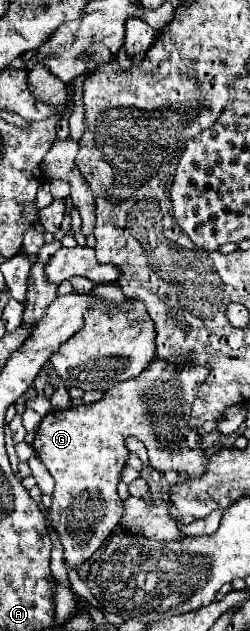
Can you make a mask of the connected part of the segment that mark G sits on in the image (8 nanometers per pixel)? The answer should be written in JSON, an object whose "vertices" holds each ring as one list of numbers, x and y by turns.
{"vertices":[[154,358,138,378,130,378,116,384,104,394,102,400,92,404,80,404,78,408,52,410,42,418,32,448,56,482,52,494,52,506,48,508,48,512,54,530,60,534,64,546,64,560,70,568,78,568,84,560,88,560,102,546,102,542,114,532,114,528,122,518,124,502,120,500,116,486,120,482,120,472,126,466,130,454,130,450,126,448,126,438,134,436,144,442,144,446,148,448,150,462,154,468,158,466,158,472,176,470,178,474,186,474,188,478,200,478,206,472,210,454,200,448,202,434,196,428,188,426,194,398,206,374,208,368,190,364,188,360,182,360,182,364,180,362,174,364,168,360]]}

